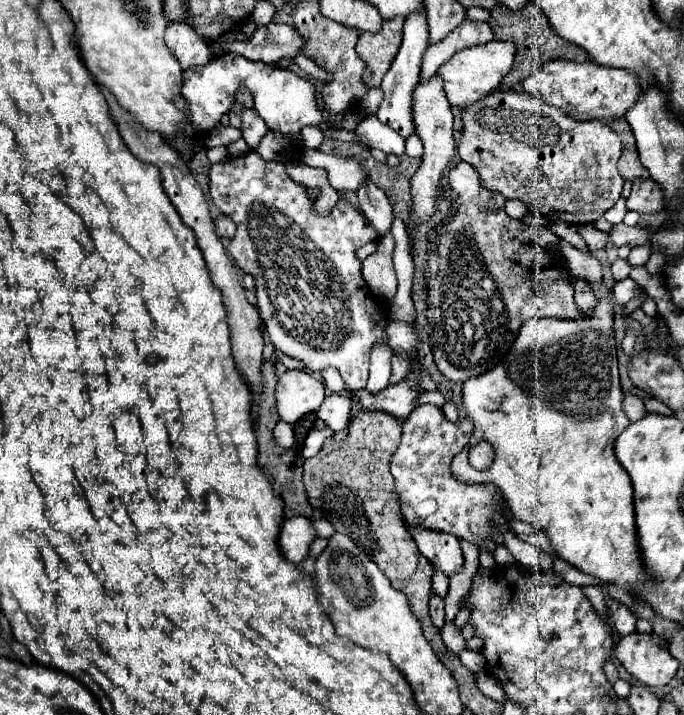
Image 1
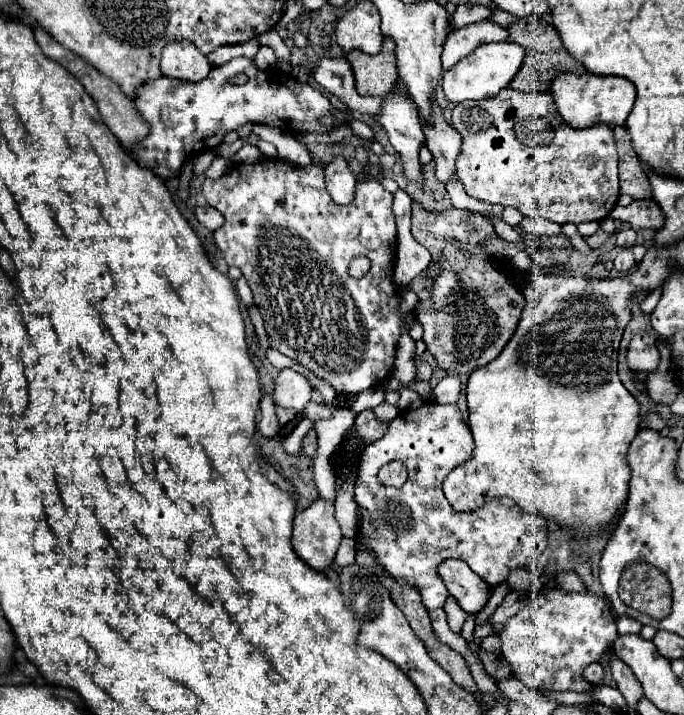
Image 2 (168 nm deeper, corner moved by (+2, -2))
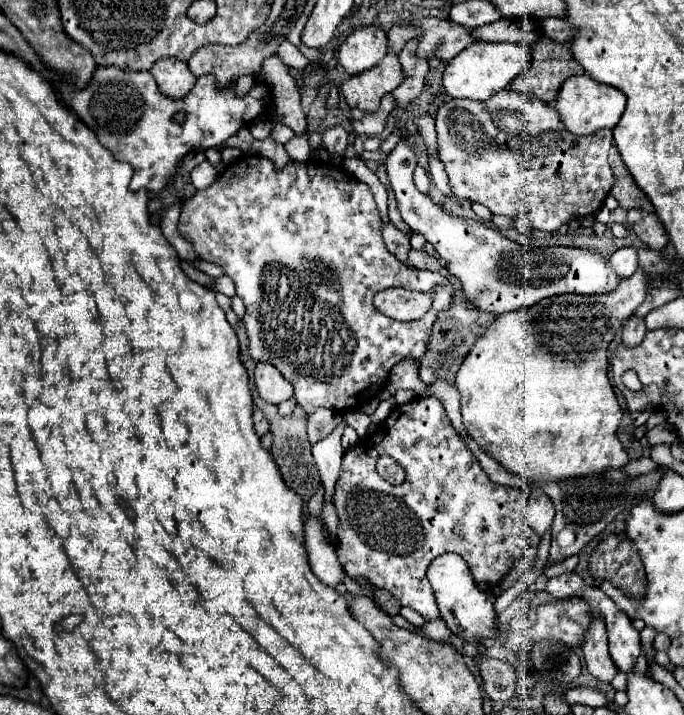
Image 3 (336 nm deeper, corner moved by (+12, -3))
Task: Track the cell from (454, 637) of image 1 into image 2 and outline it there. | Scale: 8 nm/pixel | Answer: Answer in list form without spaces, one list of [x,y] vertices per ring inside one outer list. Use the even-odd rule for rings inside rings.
[[[448,595],[446,603],[444,603],[444,611],[446,611],[448,625],[450,625],[452,633],[460,633],[460,629],[464,625],[464,619],[466,619],[466,613],[462,613],[462,609],[458,609],[458,603],[454,601],[454,597]]]

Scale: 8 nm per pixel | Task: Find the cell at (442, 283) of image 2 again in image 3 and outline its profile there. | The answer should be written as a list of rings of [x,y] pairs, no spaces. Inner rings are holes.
[[[246,156],[246,160],[242,158],[242,162],[228,166],[212,186],[208,186],[206,190],[200,190],[192,198],[188,198],[184,202],[180,222],[178,222],[180,234],[194,246],[198,256],[202,260],[218,264],[222,268],[222,272],[234,280],[236,294],[244,300],[244,306],[246,306],[246,314],[244,314],[242,322],[244,322],[246,336],[248,336],[248,354],[254,360],[258,358],[258,360],[270,362],[272,366],[276,366],[282,372],[282,376],[292,384],[294,398],[298,400],[298,406],[302,406],[306,416],[310,416],[318,408],[328,408],[334,412],[354,410],[362,404],[362,398],[372,398],[378,392],[378,384],[386,384],[392,368],[398,362],[402,362],[406,358],[420,362],[426,352],[426,344],[430,340],[430,332],[432,332],[432,324],[436,320],[436,314],[450,306],[450,300],[454,294],[452,284],[442,274],[436,274],[430,270],[412,270],[406,264],[402,264],[398,258],[388,254],[382,234],[380,234],[382,218],[376,208],[372,190],[364,182],[358,182],[356,178],[352,178],[342,168],[330,168],[330,166],[334,166],[334,162],[324,164],[320,160],[308,160],[308,162],[288,162],[284,168],[278,170],[274,166],[274,162],[264,156]],[[392,286],[402,286],[402,288],[420,290],[420,292],[432,292],[434,296],[432,296],[430,310],[422,318],[412,320],[412,322],[398,322],[398,320],[392,320],[392,318],[380,314],[374,308],[372,298],[376,292],[380,292],[384,288],[392,288]]]

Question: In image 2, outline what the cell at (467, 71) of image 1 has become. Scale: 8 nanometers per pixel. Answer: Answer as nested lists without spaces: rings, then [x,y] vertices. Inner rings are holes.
[[[504,41],[504,43],[486,43],[478,49],[474,49],[470,55],[460,59],[454,67],[444,71],[442,87],[446,93],[446,99],[452,103],[460,103],[464,99],[490,99],[500,89],[508,87],[508,83],[518,73],[520,65],[524,61],[524,49],[516,43]]]

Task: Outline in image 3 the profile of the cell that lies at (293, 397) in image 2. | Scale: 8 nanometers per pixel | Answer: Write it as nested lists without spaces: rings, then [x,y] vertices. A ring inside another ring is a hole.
[[[256,362],[254,382],[260,398],[270,404],[280,404],[294,394],[290,382],[268,362]]]

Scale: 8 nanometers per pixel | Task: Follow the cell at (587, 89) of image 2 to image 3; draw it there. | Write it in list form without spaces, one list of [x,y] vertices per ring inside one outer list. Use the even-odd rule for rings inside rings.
[[[586,74],[568,78],[568,82],[564,82],[564,86],[560,88],[560,94],[556,98],[556,110],[560,112],[562,122],[576,136],[594,134],[596,130],[602,130],[602,128],[612,130],[618,124],[618,120],[622,118],[624,108],[626,108],[626,96],[620,90],[616,90],[614,86],[596,82]]]

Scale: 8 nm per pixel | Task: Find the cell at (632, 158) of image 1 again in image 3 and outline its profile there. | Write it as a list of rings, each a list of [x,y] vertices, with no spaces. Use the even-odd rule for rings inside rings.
[[[630,174],[618,176],[618,178],[614,180],[612,194],[614,194],[614,198],[618,200],[618,204],[620,204],[624,210],[638,208],[638,210],[644,210],[644,212],[654,212],[652,202],[650,202],[648,196],[636,186],[636,182],[634,182],[634,178],[632,178]]]

